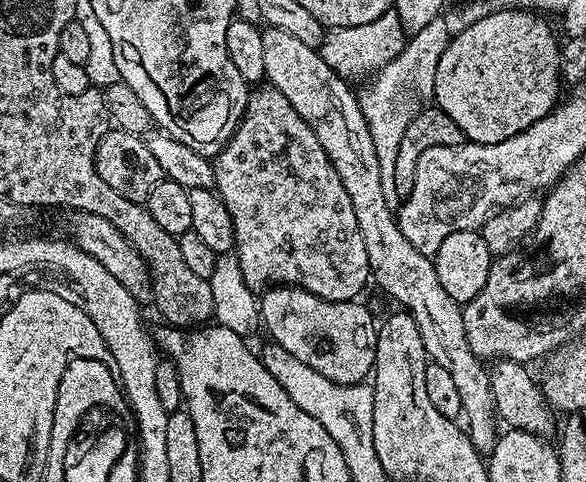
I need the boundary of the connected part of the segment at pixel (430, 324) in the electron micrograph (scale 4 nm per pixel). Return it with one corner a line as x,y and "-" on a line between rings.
265,26
261,35
265,80
278,89
278,93
282,93
282,97
294,105
298,117
302,117
302,121
314,129
314,137
318,137
338,177
342,177
342,185
350,196
350,205
354,205
354,217
358,217
358,229
362,233
362,245
366,245
371,278
389,300
392,298
400,303
396,305
418,321
418,331
422,333
422,343
426,345
429,360
449,370
458,388
462,419
474,449
479,455
491,456
491,451
493,454
498,447
498,418
489,368
470,349
461,304
456,303
446,289
442,289
435,262
429,256
418,253
418,249
414,249
414,245
402,237
397,216
382,193
378,156
366,117
359,107
357,92
348,88
351,87
349,80
326,65
317,48
302,45
302,41
297,41
282,29

